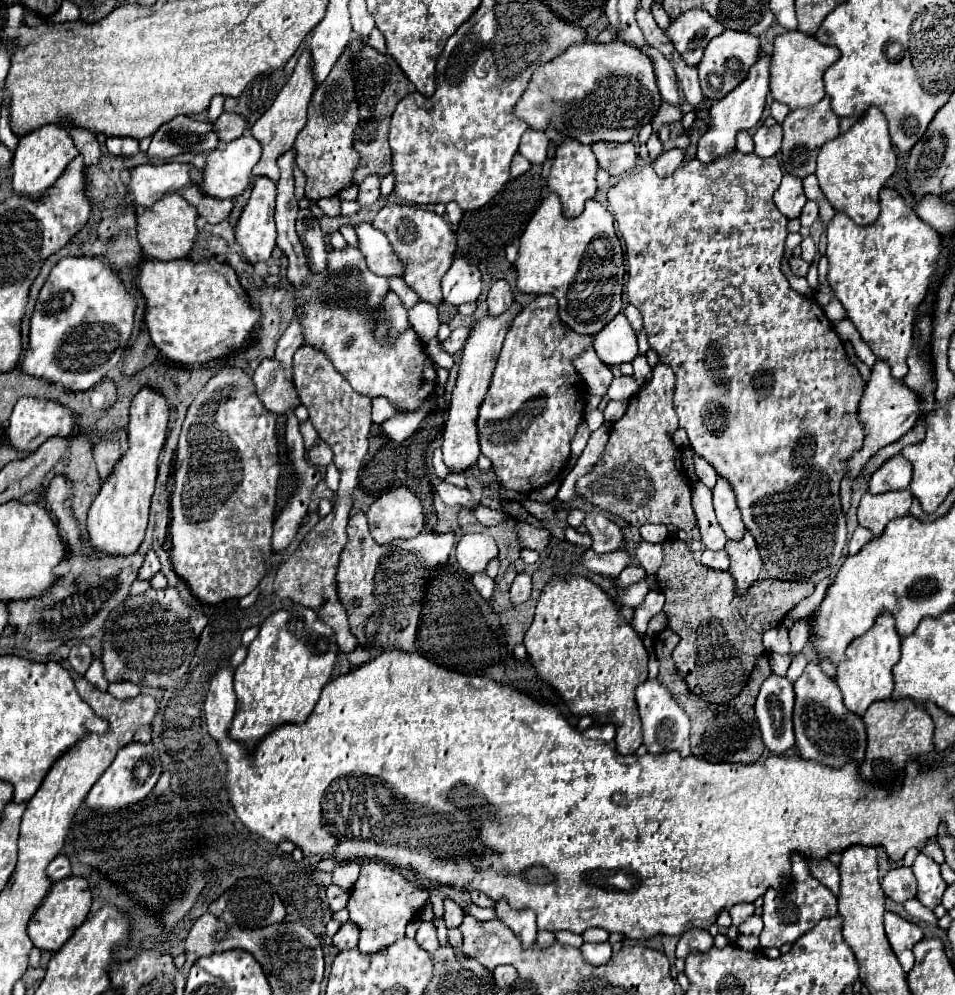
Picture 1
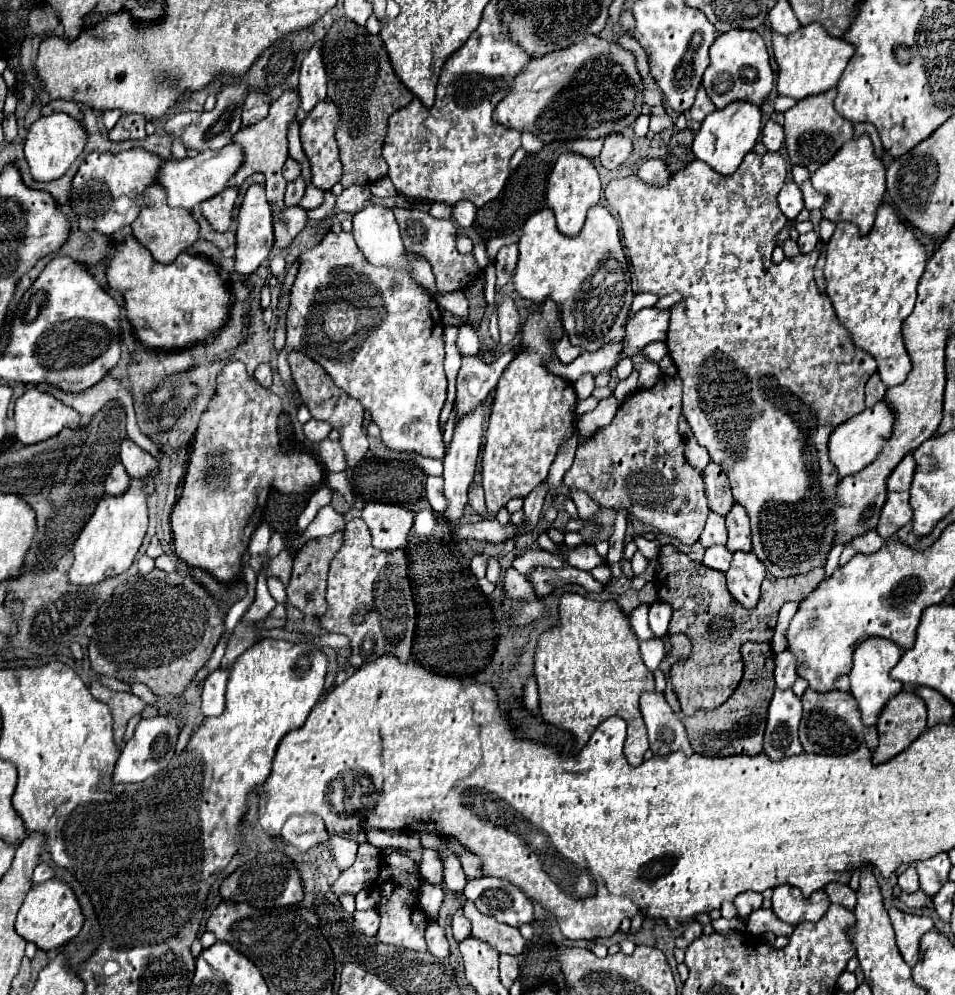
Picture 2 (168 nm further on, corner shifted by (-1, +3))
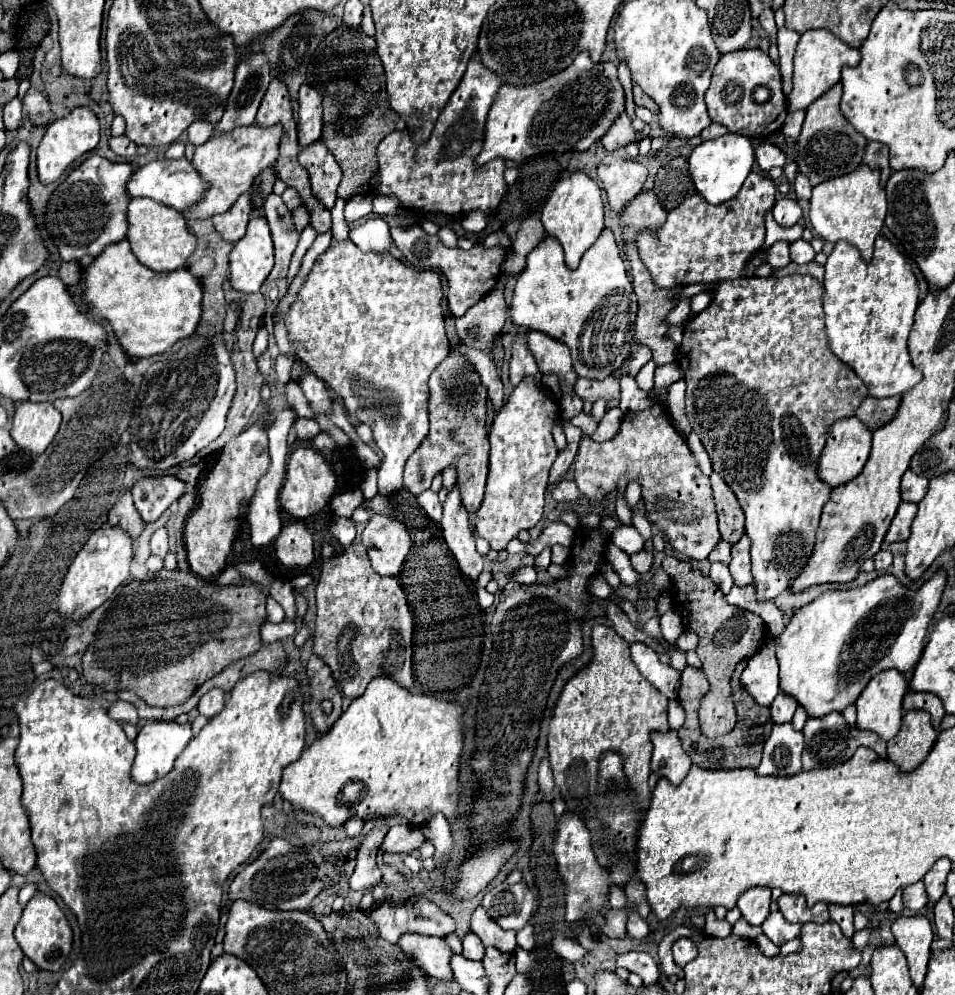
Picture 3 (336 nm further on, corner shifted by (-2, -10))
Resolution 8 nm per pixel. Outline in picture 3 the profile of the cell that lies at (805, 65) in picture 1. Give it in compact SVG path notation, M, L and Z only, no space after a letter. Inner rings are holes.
M812 29L806 31L796 47L794 53L794 77L792 77L792 91L786 97L788 111L806 109L812 101L822 97L830 87L840 83L840 71L844 65L858 65L860 63L860 51L848 47L838 37L834 37L828 29Z

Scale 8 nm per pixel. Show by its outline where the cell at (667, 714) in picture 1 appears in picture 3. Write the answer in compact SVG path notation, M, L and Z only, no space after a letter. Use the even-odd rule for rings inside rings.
M654 731L652 733L654 743L654 755L652 755L652 771L660 777L670 779L674 785L680 785L680 781L688 775L692 761L688 753L682 749L682 743L676 735L676 731Z

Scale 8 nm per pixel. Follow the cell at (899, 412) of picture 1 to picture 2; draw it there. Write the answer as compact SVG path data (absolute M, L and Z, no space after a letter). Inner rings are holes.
M881 400L877 402L873 408L865 408L863 412L859 412L857 416L849 418L847 422L839 424L831 438L829 438L829 458L835 464L839 476L849 476L855 474L859 470L863 470L865 466L869 466L875 456L879 454L879 450L883 448L883 444L889 440L891 430L893 430L893 412L889 410L889 406Z

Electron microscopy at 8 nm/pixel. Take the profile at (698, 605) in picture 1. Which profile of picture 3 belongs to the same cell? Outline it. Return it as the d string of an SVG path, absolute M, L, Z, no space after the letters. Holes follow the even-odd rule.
M670 555L662 561L662 569L670 575L674 587L672 605L680 613L684 629L694 631L698 635L696 655L700 657L702 669L710 683L710 691L700 701L698 721L702 735L708 739L716 739L720 735L730 733L736 725L736 709L732 699L730 677L738 661L752 657L762 649L766 637L766 623L758 615L730 605L724 593L712 583L712 579L702 575L688 561L678 561L676 557Z

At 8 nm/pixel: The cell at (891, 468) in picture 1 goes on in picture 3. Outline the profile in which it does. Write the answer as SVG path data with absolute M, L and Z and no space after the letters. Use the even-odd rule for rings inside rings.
M908 469L902 477L902 501L918 503L926 495L926 487L928 487L928 479Z

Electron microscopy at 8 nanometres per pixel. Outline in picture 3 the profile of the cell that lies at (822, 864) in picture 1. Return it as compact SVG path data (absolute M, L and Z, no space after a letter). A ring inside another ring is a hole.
M830 905L828 909L830 909L830 919L842 927L842 933L846 933L846 937L852 937L854 935L854 923L852 923L854 907L852 905Z

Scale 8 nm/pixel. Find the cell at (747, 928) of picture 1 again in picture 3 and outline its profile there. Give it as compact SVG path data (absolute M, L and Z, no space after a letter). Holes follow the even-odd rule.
M776 911L776 913L770 913L764 923L762 923L762 933L774 943L774 945L782 945L794 937L798 937L798 931L800 931L802 925L794 925L794 923L786 923L782 913Z

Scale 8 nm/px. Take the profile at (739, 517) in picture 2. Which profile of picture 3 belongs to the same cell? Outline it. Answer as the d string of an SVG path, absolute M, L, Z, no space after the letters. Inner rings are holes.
M742 535L742 539L732 545L732 559L730 559L728 567L730 567L730 573L732 573L736 585L748 585L754 581L748 535Z

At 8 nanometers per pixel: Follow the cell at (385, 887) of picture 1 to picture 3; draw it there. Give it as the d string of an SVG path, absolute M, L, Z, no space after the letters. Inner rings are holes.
M404 933L398 943L402 953L414 959L426 975L434 979L450 979L450 955L448 945L438 937L426 937L420 933Z

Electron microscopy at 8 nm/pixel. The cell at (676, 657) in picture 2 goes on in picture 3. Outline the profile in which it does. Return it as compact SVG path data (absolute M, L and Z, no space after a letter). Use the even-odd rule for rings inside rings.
M746 659L738 663L734 675L732 675L732 691L734 691L734 703L736 703L736 709L738 709L738 723L736 727L724 735L724 737L718 737L718 739L706 739L702 737L702 733L698 731L698 717L696 717L696 709L698 709L698 701L700 701L700 691L690 691L694 687L686 687L686 685L708 685L708 679L704 675L704 671L696 669L696 667L684 667L682 671L682 677L680 677L680 691L678 691L678 701L682 703L684 707L684 713L686 713L686 721L684 725L678 729L678 737L686 749L686 753L690 755L692 763L696 763L698 767L702 769L740 769L740 767L752 767L756 769L758 763L760 763L760 757L762 757L762 747L764 747L764 741L768 739L770 735L770 729L772 729L772 717L770 717L770 707L762 707L754 701L754 697L746 691L746 687L742 685L740 681L740 675L746 667ZM698 693L698 699L692 699L692 695ZM694 701L694 703L692 703Z

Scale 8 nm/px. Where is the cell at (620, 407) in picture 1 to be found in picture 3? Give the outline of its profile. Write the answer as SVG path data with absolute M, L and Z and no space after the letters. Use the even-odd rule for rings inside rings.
M648 361L648 363L638 371L638 375L636 375L636 383L638 383L638 387L640 387L640 389L646 389L646 391L650 391L650 389L652 389L656 367L658 367L658 365L656 365L656 361Z

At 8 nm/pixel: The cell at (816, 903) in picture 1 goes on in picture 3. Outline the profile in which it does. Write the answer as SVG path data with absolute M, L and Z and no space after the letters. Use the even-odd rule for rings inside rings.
M782 895L778 899L778 907L780 907L780 913L786 917L788 923L808 923L808 921L814 921L814 923L824 923L828 921L828 905L826 903L818 903L814 909L810 909L806 905L806 899L802 899L802 895Z

